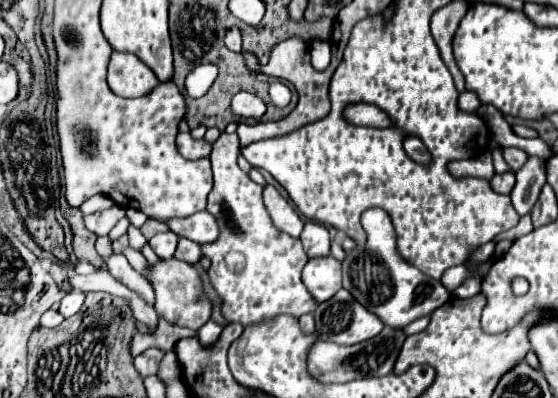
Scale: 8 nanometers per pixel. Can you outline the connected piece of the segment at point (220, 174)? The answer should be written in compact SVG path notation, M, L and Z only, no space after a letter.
M221 133L221 137L215 143L211 143L213 189L209 193L205 209L219 221L219 241L213 241L211 245L199 245L199 247L201 247L203 257L207 257L211 261L207 275L209 275L209 281L213 285L215 293L221 297L221 315L229 323L241 323L243 327L247 327L247 325L253 325L259 321L275 319L279 315L291 315L291 317L299 319L301 315L313 313L317 303L301 281L301 271L303 271L305 263L309 261L309 257L305 255L299 239L279 231L271 223L267 209L263 205L263 199L261 199L263 187L257 185L255 181L251 181L249 175L239 169L237 157L239 157L239 139L235 137L235 133L233 135Z

